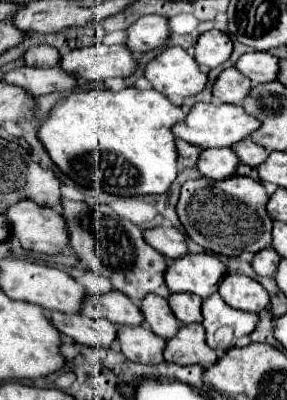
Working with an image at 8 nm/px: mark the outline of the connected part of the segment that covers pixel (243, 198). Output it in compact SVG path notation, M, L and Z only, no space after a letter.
M233 175L229 179L221 179L221 181L211 181L211 179L205 179L205 177L199 177L199 179L193 179L193 181L187 181L183 187L181 187L181 197L179 197L179 203L175 207L177 211L177 217L185 229L185 235L189 239L193 239L197 245L201 245L203 249L209 249L217 255L243 255L243 253L257 253L257 249L265 249L271 245L271 219L267 215L267 193L263 189L263 185L255 179L249 179L249 177L239 177L239 175Z

